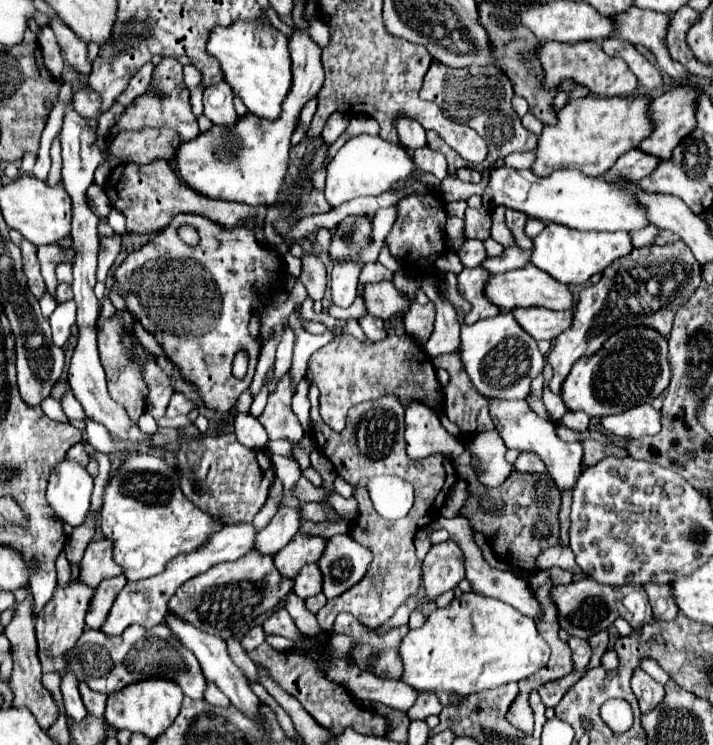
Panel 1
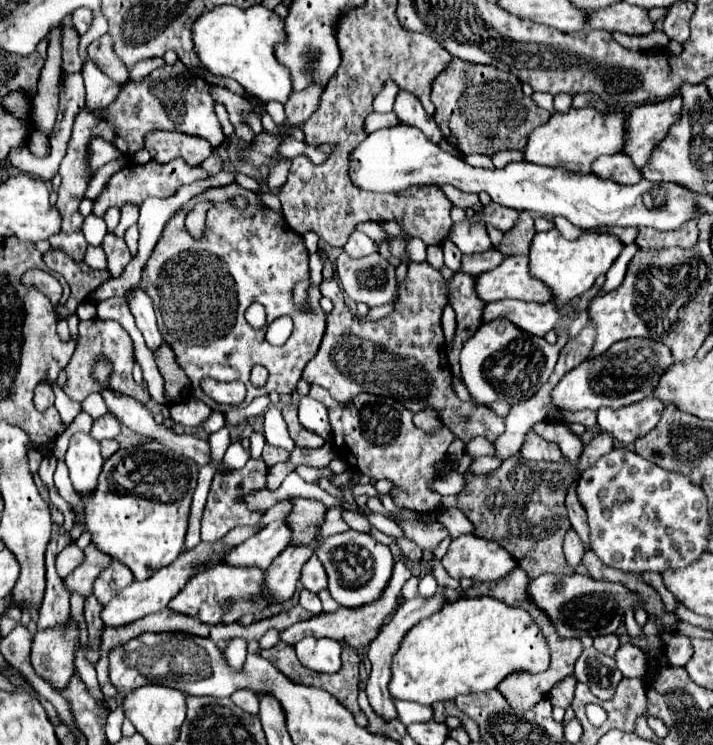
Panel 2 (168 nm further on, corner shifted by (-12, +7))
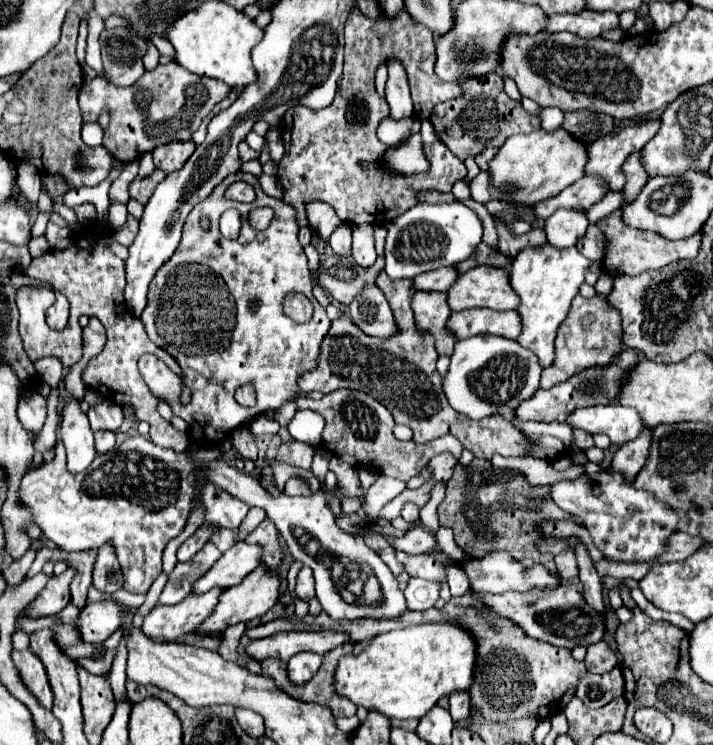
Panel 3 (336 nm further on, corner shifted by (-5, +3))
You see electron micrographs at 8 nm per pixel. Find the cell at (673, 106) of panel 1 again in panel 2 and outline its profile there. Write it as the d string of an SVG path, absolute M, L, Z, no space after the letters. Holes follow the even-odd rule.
M672 96L660 102L648 102L630 110L626 118L622 152L632 158L632 164L638 170L646 164L658 142L668 134L670 126L680 118L680 110L680 96Z

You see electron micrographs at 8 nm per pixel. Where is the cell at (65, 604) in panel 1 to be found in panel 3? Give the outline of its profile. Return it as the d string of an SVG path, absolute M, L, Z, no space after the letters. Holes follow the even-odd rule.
M23 650L23 652L13 652L13 662L21 674L23 684L31 690L31 694L45 706L51 710L53 706L53 692L49 686L49 678L45 672L43 662L39 662L39 658L31 652L31 650Z

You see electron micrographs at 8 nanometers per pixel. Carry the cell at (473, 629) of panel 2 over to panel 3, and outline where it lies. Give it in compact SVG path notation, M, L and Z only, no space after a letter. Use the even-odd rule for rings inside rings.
M429 622L357 642L353 654L341 658L341 664L337 664L335 682L337 692L341 696L347 696L353 704L379 710L381 714L399 720L423 718L443 696L451 696L453 692L471 688L475 660L477 660L477 640L467 628L457 626L457 622Z

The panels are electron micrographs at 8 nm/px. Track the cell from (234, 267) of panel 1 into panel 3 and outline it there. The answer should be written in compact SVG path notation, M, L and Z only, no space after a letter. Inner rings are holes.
M231 174L205 202L199 202L191 210L175 254L157 270L149 284L149 302L141 322L149 338L177 358L183 378L153 354L141 358L139 370L147 386L169 402L175 416L189 424L189 434L199 444L209 446L221 442L229 432L257 414L269 408L277 410L299 390L297 378L317 364L319 346L331 320L311 294L313 278L309 278L307 256L297 234L297 212L291 204L267 196L253 174ZM239 180L253 186L257 194L255 202L243 204L223 196L225 190ZM259 206L271 206L275 210L273 222L263 232L255 232L247 222L249 210ZM227 208L235 208L241 214L241 232L235 240L219 232L219 218ZM201 218L209 218L209 228L201 226ZM291 290L303 292L311 300L315 308L311 322L297 324L283 314L283 296ZM253 304L257 308L253 308ZM157 332L167 336L157 338ZM247 382L253 382L257 392L255 408L241 406L235 400L237 386ZM182 386L193 392L189 404L180 402Z

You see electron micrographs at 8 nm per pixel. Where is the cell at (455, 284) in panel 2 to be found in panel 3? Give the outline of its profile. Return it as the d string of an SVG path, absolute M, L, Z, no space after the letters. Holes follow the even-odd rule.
M419 290L413 298L413 312L415 312L415 322L421 330L429 330L435 336L435 348L439 356L451 356L455 338L447 328L449 320L449 304L447 304L447 294L445 292L425 292Z

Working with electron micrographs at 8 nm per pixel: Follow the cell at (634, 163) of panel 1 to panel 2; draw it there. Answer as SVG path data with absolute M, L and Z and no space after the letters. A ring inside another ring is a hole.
M612 154L612 156L600 156L592 164L592 174L598 174L604 180L622 182L626 186L636 184L642 180L642 174L638 168L634 168L632 160L626 154Z

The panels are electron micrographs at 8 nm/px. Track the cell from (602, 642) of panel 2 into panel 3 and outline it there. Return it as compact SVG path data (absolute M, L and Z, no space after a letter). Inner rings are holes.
M595 642L587 648L587 656L585 656L585 664L589 670L593 670L595 674L605 674L609 672L613 666L617 666L617 656L615 652L607 646L607 642Z

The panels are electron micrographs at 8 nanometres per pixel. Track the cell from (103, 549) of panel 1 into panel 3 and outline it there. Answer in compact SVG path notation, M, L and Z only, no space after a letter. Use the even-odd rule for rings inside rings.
M67 568L63 574L53 576L51 582L43 588L43 592L33 600L33 604L29 604L23 614L29 616L51 616L61 612L69 602L71 602L71 594L69 594L69 586L71 580L75 578L75 570Z

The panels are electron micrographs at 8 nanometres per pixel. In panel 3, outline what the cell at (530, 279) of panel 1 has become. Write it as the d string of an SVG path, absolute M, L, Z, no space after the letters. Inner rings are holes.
M475 266L457 278L455 286L447 292L447 302L453 312L467 308L493 308L517 310L521 298L509 282L509 272L497 266Z

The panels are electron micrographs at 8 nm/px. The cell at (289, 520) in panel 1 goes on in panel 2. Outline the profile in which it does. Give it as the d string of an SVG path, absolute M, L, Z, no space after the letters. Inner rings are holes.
M278 520L252 538L238 544L224 556L224 564L236 568L268 568L272 560L290 544L290 528Z

